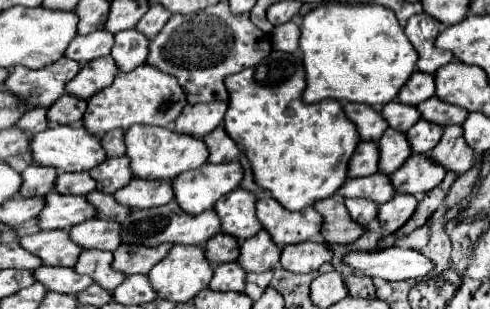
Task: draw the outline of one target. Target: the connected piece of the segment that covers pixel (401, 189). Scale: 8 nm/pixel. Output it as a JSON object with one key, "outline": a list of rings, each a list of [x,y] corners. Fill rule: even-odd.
{"outline":[[[411,156],[397,172],[389,176],[395,192],[399,194],[425,194],[445,178],[443,168],[435,168],[427,156]]]}

